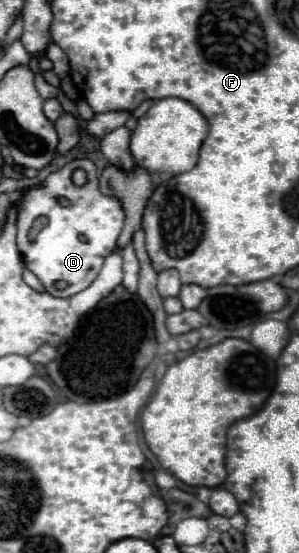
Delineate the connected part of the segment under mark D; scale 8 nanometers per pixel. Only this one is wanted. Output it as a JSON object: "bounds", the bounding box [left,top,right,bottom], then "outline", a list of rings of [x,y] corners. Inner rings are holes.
{"bounds":[17,159,125,297],"outline":[[[75,159],[67,163],[63,169],[51,173],[37,187],[27,189],[27,193],[21,197],[21,211],[17,217],[17,245],[23,255],[25,267],[43,283],[47,293],[51,293],[53,297],[71,297],[93,283],[93,279],[101,271],[103,259],[117,249],[117,237],[121,233],[123,219],[125,219],[125,211],[121,203],[99,191],[97,167],[89,159]],[[75,169],[87,171],[87,183],[83,187],[75,185],[71,179]],[[61,199],[71,201],[71,205],[61,205],[59,203]]]}

